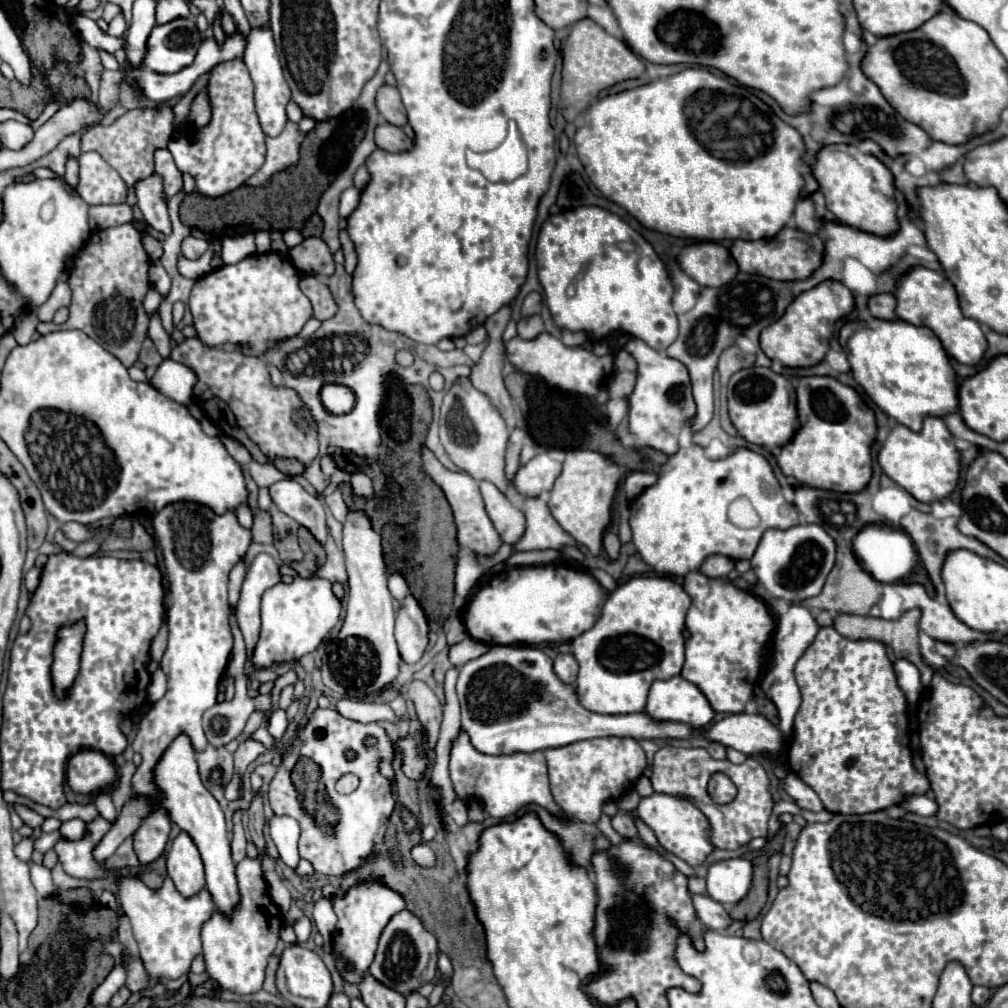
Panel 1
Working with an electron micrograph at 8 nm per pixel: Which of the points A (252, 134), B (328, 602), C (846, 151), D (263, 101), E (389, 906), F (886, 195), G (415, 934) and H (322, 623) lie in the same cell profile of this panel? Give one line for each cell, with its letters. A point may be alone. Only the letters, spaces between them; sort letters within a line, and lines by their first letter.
A
B H
C F
D
E
G

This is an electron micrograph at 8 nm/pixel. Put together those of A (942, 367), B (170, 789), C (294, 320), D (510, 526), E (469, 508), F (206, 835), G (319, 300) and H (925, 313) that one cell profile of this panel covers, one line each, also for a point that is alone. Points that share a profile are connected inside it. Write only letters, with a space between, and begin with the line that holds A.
A
B F
C
D
E
G
H

